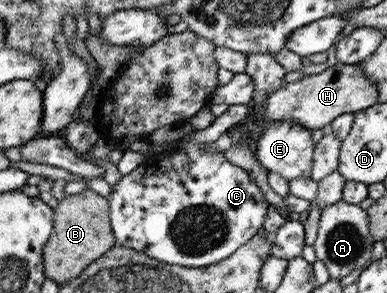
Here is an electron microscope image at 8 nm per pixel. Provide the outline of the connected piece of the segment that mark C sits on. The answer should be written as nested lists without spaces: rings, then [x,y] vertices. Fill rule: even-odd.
[[[191,140],[160,160],[145,159],[112,186],[108,202],[116,244],[169,265],[198,268],[223,262],[253,236],[259,236],[270,203],[246,169],[229,163],[223,152],[211,152],[209,145],[209,142]]]

